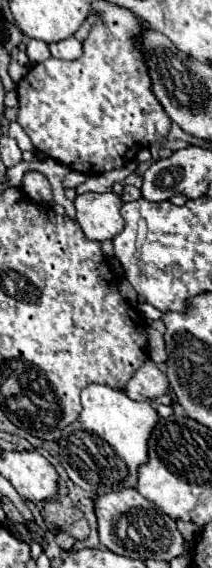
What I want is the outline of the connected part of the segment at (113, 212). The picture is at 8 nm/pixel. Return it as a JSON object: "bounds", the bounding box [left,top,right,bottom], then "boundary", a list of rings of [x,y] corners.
{"bounds":[75,193,123,241],"boundary":[[[83,193],[75,199],[77,223],[87,239],[105,241],[123,231],[123,217],[119,215],[123,201],[113,193]]]}

